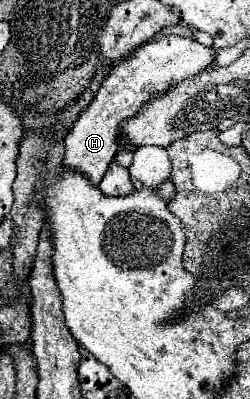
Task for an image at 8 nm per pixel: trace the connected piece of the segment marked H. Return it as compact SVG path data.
M164 37L160 41L152 41L144 47L140 47L134 57L120 61L110 75L102 81L100 89L94 95L94 101L80 113L80 117L74 121L72 129L68 131L64 145L64 165L70 169L84 171L92 185L98 185L108 171L110 163L114 161L114 155L118 153L118 135L120 135L120 123L128 117L134 117L140 107L152 97L156 91L166 91L170 85L176 85L182 79L188 79L202 69L206 69L214 59L214 49L208 49L200 45L194 39L186 37Z

